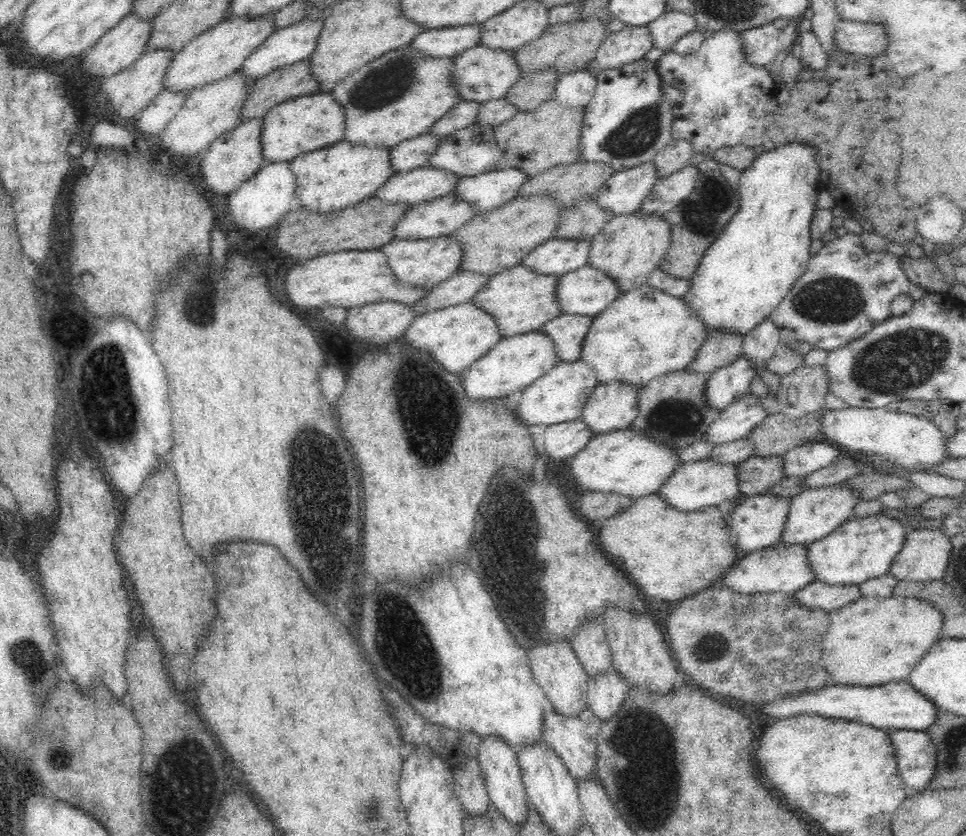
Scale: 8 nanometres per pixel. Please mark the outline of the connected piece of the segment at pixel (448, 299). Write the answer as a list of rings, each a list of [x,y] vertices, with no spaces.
[[[454,273],[450,278],[428,289],[420,300],[412,302],[410,309],[417,317],[425,312],[468,302],[486,284],[488,278],[488,275],[480,273]]]

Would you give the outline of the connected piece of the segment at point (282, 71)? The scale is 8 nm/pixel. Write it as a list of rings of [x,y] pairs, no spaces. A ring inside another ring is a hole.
[[[308,60],[298,61],[256,79],[240,108],[239,123],[260,120],[275,105],[295,96],[316,93],[318,81],[310,73]]]

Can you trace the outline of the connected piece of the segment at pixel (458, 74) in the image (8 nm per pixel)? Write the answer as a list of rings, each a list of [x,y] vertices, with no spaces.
[[[480,44],[454,56],[452,64],[450,79],[462,101],[483,103],[504,99],[508,89],[523,75],[516,65],[513,51],[490,49]]]

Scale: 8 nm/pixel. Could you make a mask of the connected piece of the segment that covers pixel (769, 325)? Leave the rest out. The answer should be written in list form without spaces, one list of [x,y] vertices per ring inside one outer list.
[[[764,320],[758,324],[748,336],[743,336],[741,348],[742,358],[746,358],[761,375],[767,368],[767,363],[773,357],[779,346],[779,333],[772,320]]]

